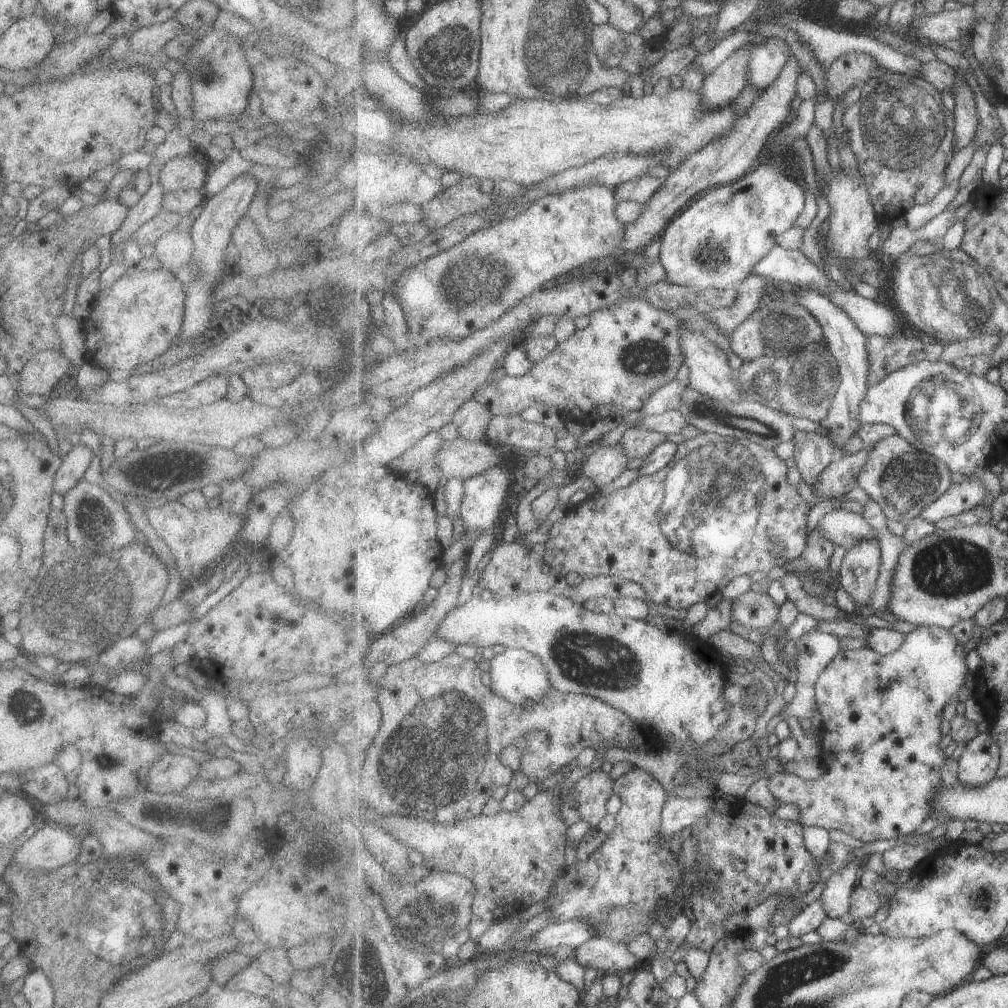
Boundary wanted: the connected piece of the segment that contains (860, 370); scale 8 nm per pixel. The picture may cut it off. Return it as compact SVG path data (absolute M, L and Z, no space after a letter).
M818 289L798 290L797 302L814 313L825 328L825 336L831 355L838 360L841 375L841 386L832 401L829 417L822 424L829 429L829 443L831 447L837 447L844 451L844 447L850 442L850 438L859 436L863 427L860 422L860 410L866 394L870 390L870 352L868 352L868 335L864 334L856 322L846 310L842 310L830 298Z

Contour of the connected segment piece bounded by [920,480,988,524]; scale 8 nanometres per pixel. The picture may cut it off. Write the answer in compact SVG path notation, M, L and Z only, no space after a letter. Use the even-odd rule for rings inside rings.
M970 480L970 482L964 482L964 484L955 482L940 500L930 504L920 514L920 518L936 524L942 519L958 516L984 504L986 498L988 498L988 488L984 483L977 480Z

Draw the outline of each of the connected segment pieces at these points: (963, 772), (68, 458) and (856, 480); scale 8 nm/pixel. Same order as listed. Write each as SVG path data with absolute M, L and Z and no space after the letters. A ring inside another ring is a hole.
M989 730L979 734L967 744L960 758L960 780L962 784L977 788L990 784L998 777L1003 750L997 738Z
M74 445L63 457L62 466L55 472L53 492L64 496L68 490L72 490L84 479L84 472L90 466L90 460L95 454L96 452L87 445Z
M865 447L858 453L845 454L842 459L836 461L820 476L820 482L813 485L813 492L825 500L841 497L860 486L860 474L870 458L870 452L874 447Z

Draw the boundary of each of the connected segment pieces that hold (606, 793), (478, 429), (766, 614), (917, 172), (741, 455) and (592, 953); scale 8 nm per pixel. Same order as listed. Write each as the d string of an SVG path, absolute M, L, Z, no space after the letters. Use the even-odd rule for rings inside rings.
M599 769L578 780L571 788L570 794L576 799L575 808L581 813L581 818L596 829L600 826L600 822L606 818L606 815L609 814L609 801L616 797L614 786L614 778L609 773Z
M474 398L458 410L454 423L459 427L461 437L480 442L487 440L492 419L491 410Z
M750 591L734 599L734 618L740 624L758 632L780 622L780 609L768 592Z
M887 69L884 76L870 80L870 82L867 82L861 87L861 91L862 94L857 103L853 104L848 110L846 110L844 116L844 126L850 131L849 136L851 138L851 150L855 153L855 156L860 164L860 169L869 183L870 192L873 196L875 208L877 209L878 218L883 224L906 216L906 212L910 212L910 208L914 208L914 206L920 206L920 204L932 202L932 200L934 200L934 198L942 192L941 190L946 187L946 182L944 182L944 180L946 180L946 168L948 168L948 164L950 164L950 161L954 158L954 153L958 152L958 120L956 117L956 111L950 112L944 106L942 92L937 90L932 84L930 84L930 82L919 76L912 76L906 73L893 71L892 69Z
M701 433L691 439L686 439L680 445L680 450L674 458L674 462L653 475L640 476L623 489L618 489L609 495L597 498L597 495L589 496L584 503L571 506L567 515L556 517L550 536L545 543L545 560L554 566L555 570L568 576L572 572L578 572L584 578L594 578L594 576L614 576L620 580L630 580L641 584L646 588L650 598L660 605L666 605L676 610L692 608L694 604L706 602L716 592L724 590L726 586L732 584L734 580L742 575L749 575L757 570L769 572L773 568L786 566L792 560L798 560L804 555L809 547L808 516L811 507L802 492L798 490L789 480L788 462L776 454L775 449L769 449L748 439L739 439L718 433ZM772 540L784 540L786 544L786 554L782 558L772 556Z
M594 937L575 950L575 961L586 968L596 968L601 974L622 974L638 964L629 944Z

